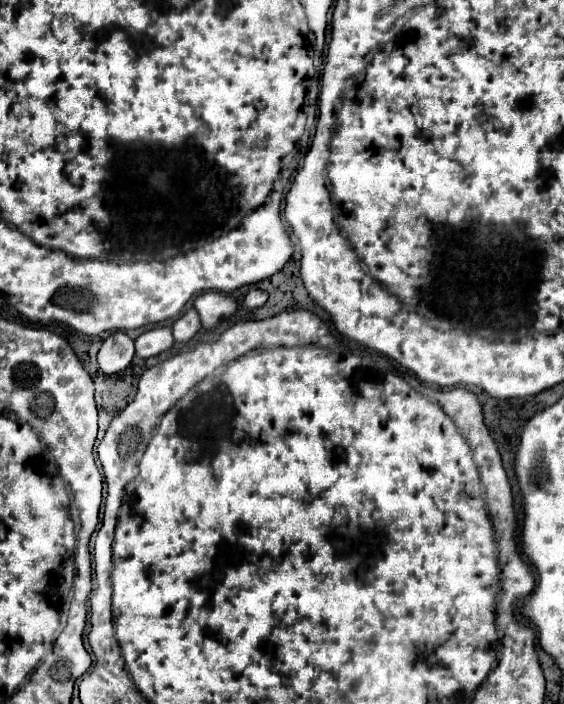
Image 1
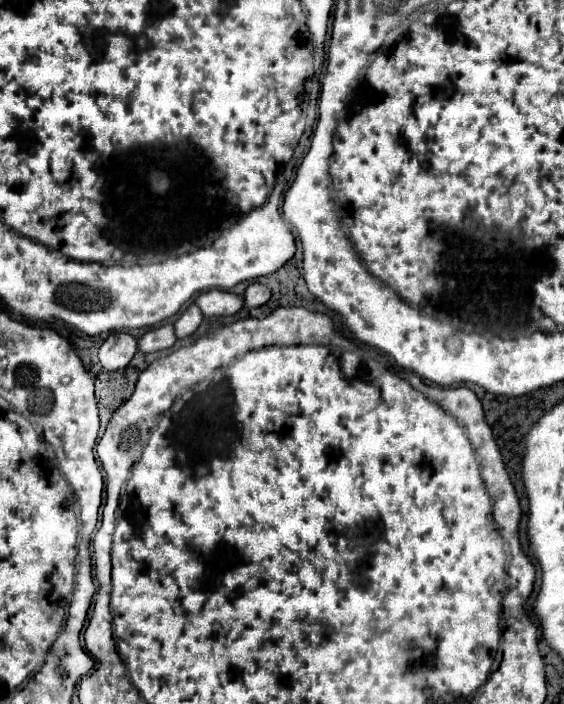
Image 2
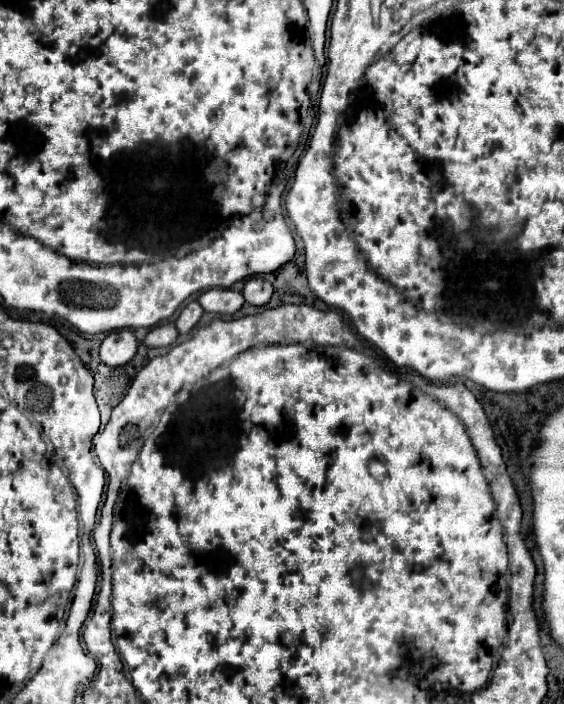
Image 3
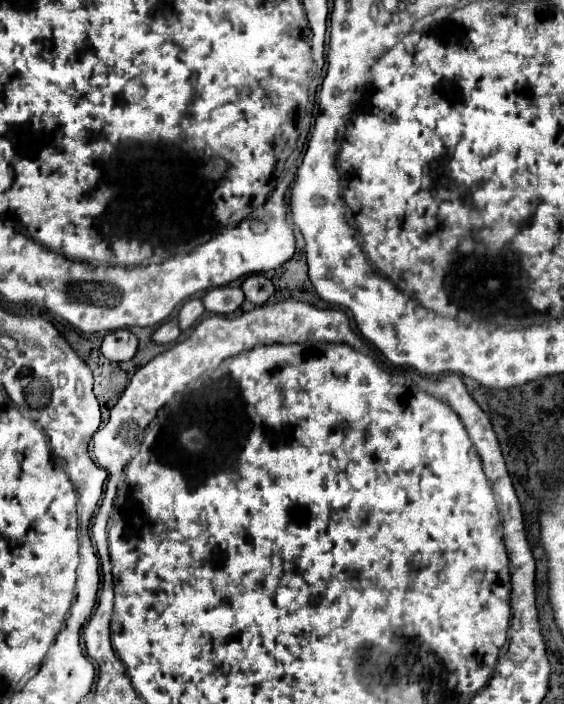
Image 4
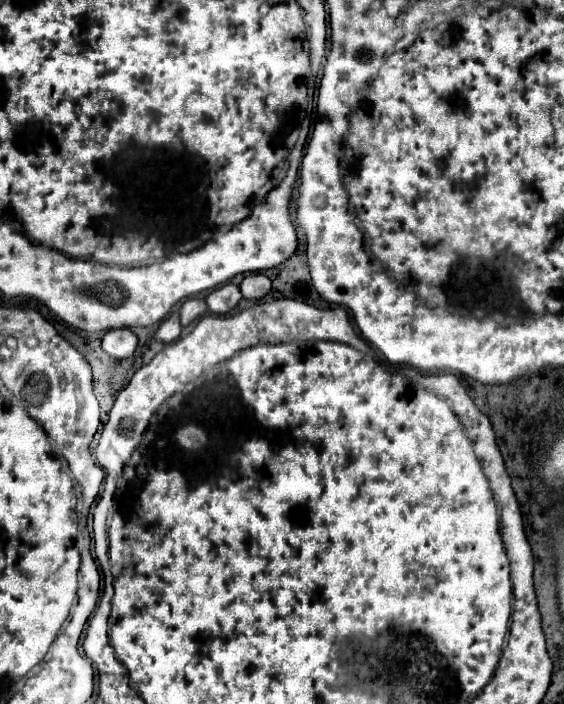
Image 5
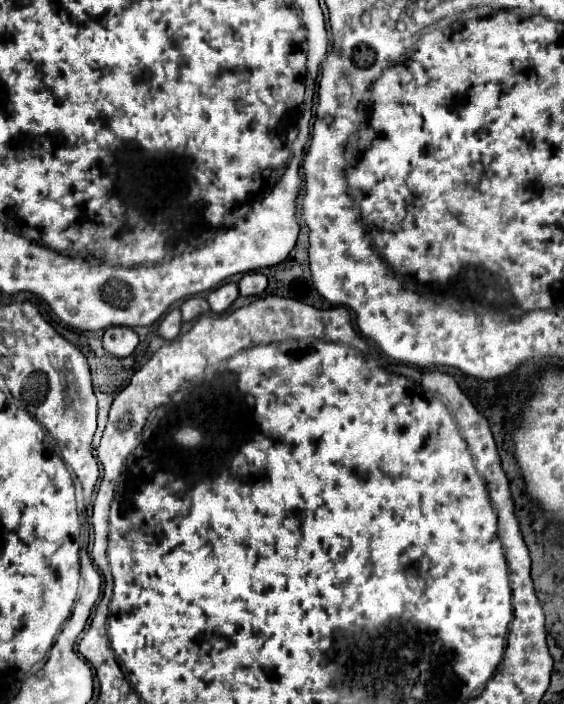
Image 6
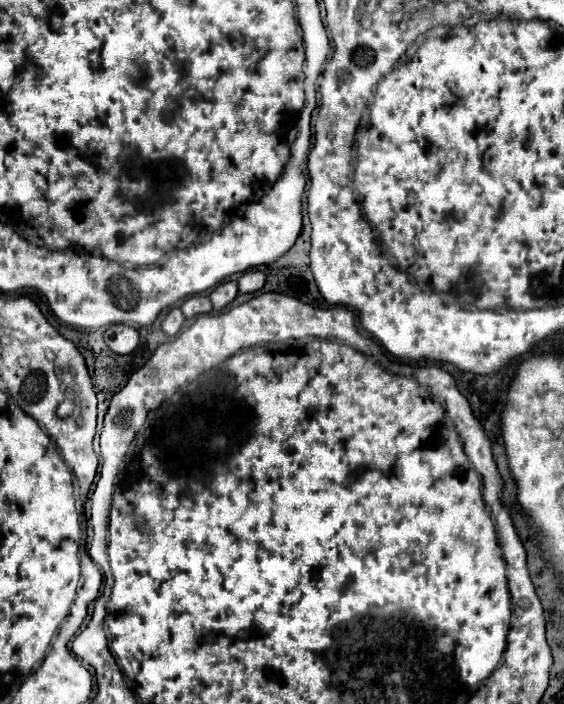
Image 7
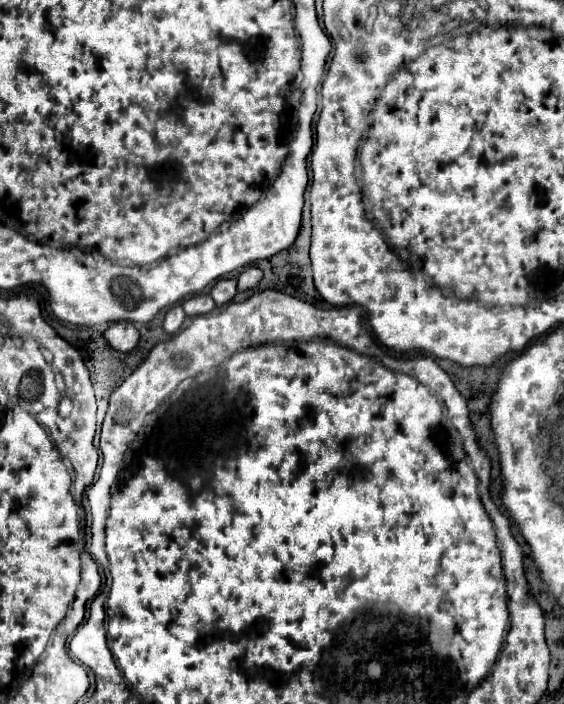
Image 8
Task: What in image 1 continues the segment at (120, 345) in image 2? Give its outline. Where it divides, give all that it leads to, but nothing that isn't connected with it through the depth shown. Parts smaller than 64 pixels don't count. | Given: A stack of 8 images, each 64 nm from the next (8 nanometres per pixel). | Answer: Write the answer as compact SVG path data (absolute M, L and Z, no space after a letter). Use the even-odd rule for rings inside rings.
M124 332L110 334L98 352L100 370L110 376L122 372L134 358L134 340L128 338Z

